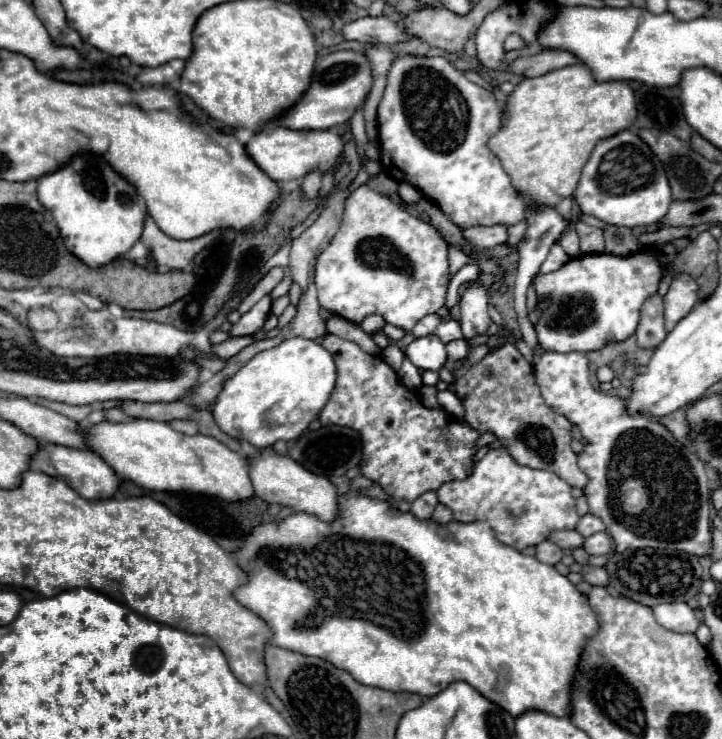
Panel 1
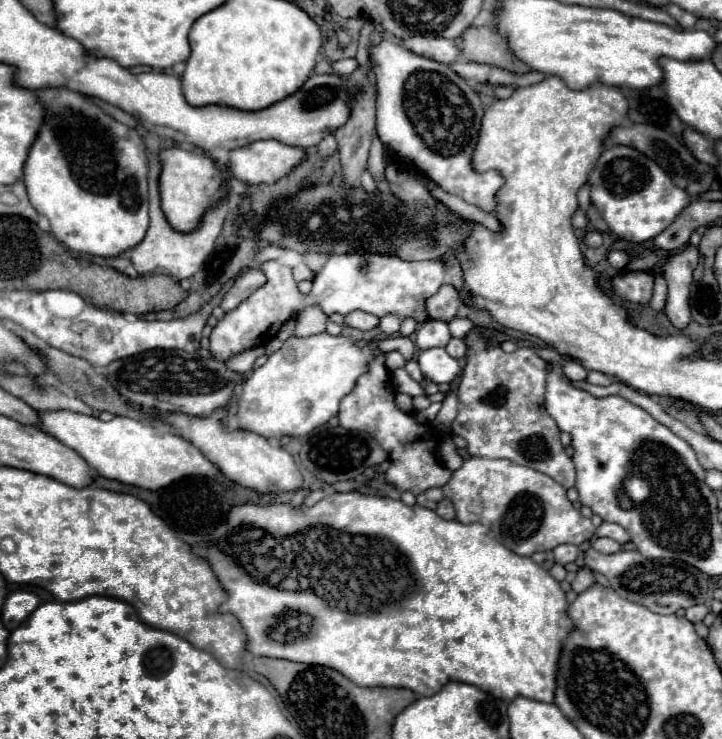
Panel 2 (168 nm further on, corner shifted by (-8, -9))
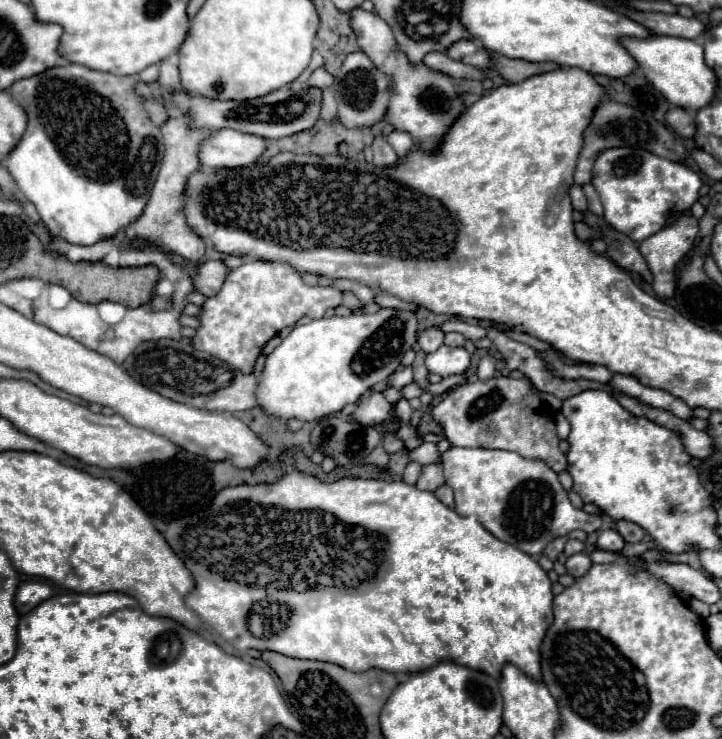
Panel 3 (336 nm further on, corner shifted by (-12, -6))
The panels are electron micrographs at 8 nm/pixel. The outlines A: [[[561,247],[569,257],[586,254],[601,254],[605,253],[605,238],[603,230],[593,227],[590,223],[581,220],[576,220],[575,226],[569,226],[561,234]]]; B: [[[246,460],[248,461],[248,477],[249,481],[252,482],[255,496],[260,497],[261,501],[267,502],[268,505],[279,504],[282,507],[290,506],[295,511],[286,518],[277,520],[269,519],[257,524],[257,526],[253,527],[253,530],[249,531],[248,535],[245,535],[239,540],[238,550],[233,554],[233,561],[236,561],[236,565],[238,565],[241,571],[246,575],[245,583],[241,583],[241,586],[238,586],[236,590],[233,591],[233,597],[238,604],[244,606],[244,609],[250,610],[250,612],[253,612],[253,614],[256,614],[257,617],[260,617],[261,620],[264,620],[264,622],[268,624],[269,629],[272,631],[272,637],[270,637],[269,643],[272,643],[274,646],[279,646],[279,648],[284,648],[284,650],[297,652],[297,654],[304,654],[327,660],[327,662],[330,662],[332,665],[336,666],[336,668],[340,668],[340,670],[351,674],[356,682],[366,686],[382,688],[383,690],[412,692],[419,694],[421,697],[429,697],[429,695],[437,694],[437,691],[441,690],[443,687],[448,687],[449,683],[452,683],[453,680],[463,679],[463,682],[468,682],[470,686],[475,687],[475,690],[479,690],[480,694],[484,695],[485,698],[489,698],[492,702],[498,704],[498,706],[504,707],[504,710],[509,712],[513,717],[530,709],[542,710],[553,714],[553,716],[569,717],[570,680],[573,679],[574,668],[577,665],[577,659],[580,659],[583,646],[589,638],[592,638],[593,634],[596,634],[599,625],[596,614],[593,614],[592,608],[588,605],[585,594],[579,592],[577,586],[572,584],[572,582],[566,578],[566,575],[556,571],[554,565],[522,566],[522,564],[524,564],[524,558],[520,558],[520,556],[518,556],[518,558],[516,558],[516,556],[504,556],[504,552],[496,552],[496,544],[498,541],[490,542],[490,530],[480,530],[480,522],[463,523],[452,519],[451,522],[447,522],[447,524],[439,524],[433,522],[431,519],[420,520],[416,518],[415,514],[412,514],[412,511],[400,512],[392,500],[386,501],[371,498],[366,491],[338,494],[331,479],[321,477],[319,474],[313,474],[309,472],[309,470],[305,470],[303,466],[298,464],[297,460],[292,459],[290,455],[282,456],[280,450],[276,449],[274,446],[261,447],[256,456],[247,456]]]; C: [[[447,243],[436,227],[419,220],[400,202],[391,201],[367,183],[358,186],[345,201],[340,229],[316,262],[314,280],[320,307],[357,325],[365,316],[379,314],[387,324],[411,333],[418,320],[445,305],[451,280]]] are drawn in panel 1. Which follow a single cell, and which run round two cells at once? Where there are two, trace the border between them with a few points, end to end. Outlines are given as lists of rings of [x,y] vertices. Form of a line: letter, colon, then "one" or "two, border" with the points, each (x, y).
A: two, border (574, 226), (573, 228), (578, 238), (578, 249), (581, 254)
B: two, border (339, 494), (336, 498), (337, 514), (329, 521), (314, 513), (295, 512)
C: one

